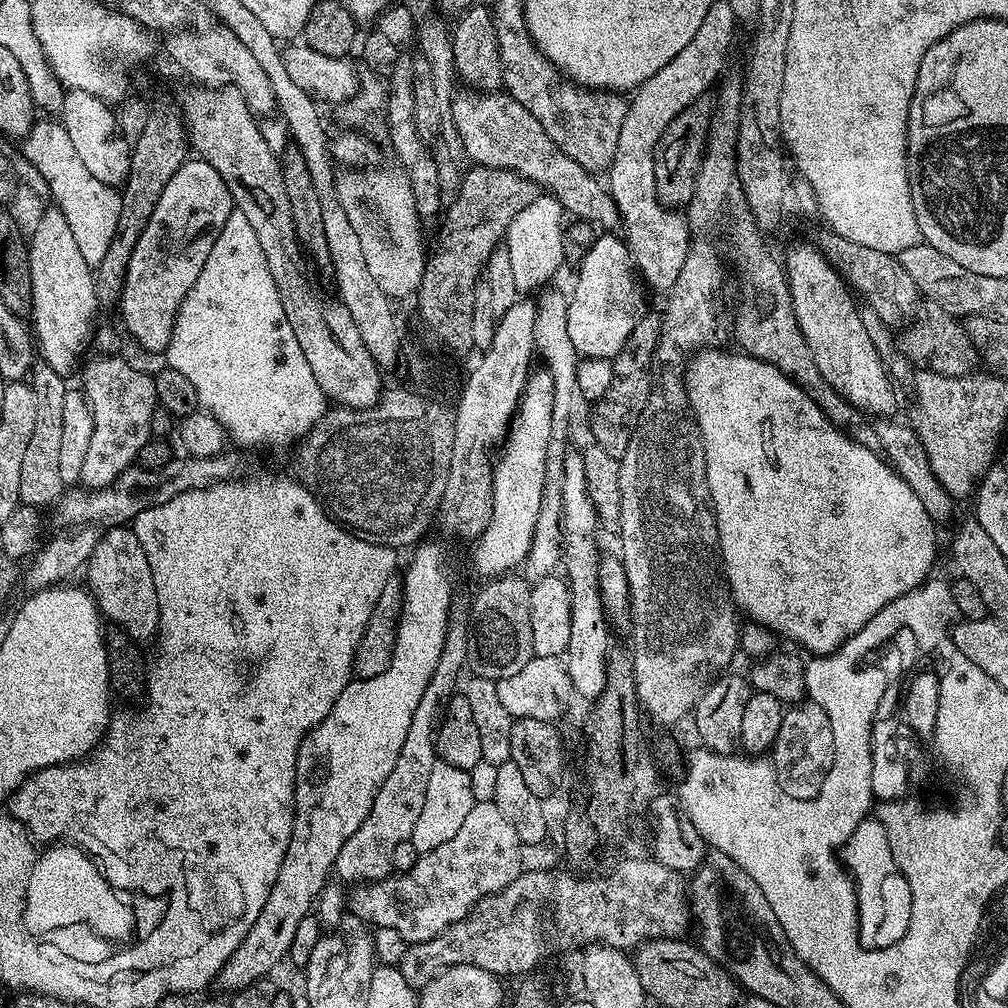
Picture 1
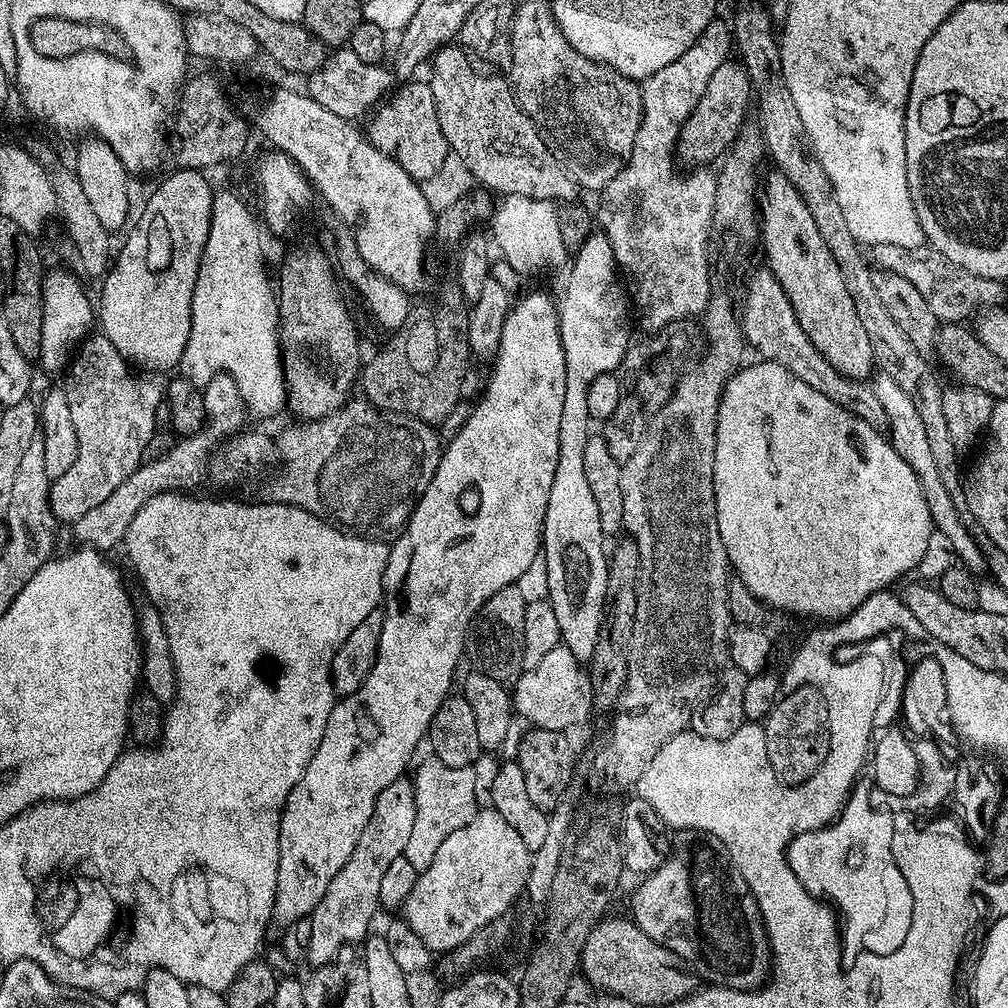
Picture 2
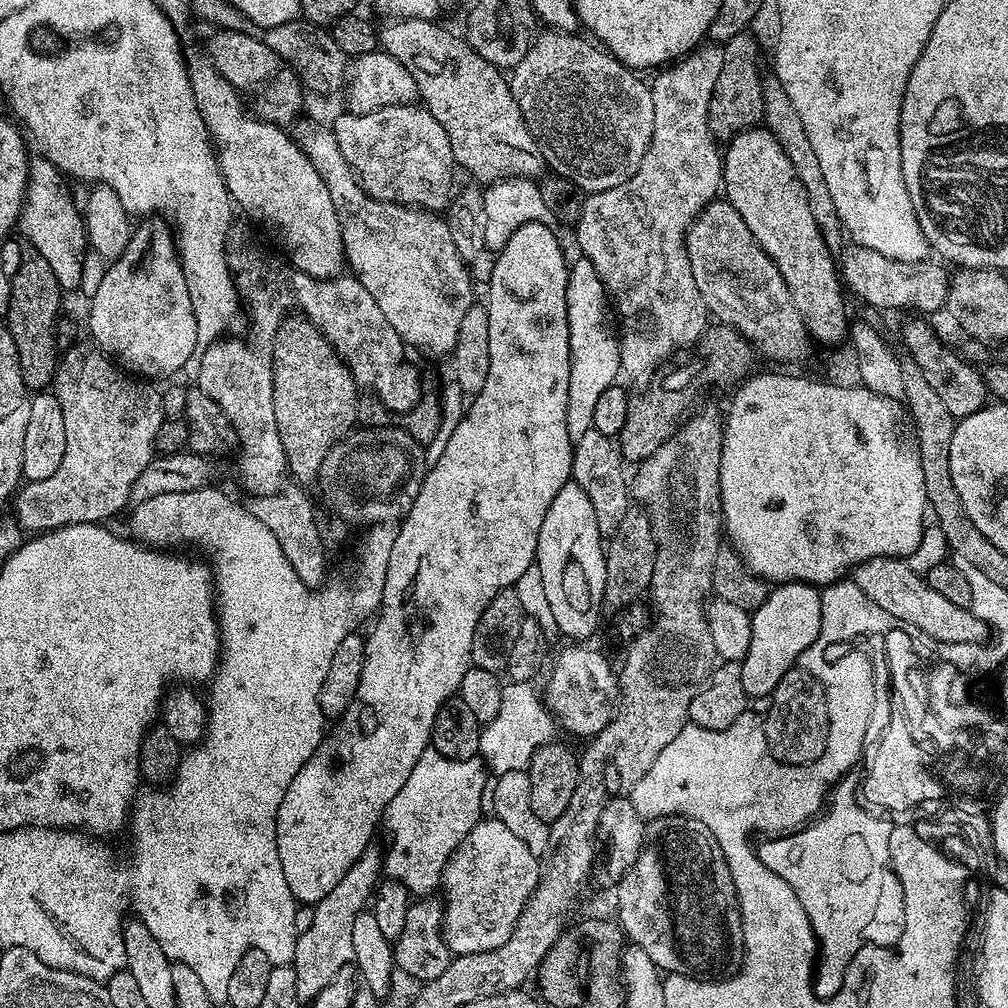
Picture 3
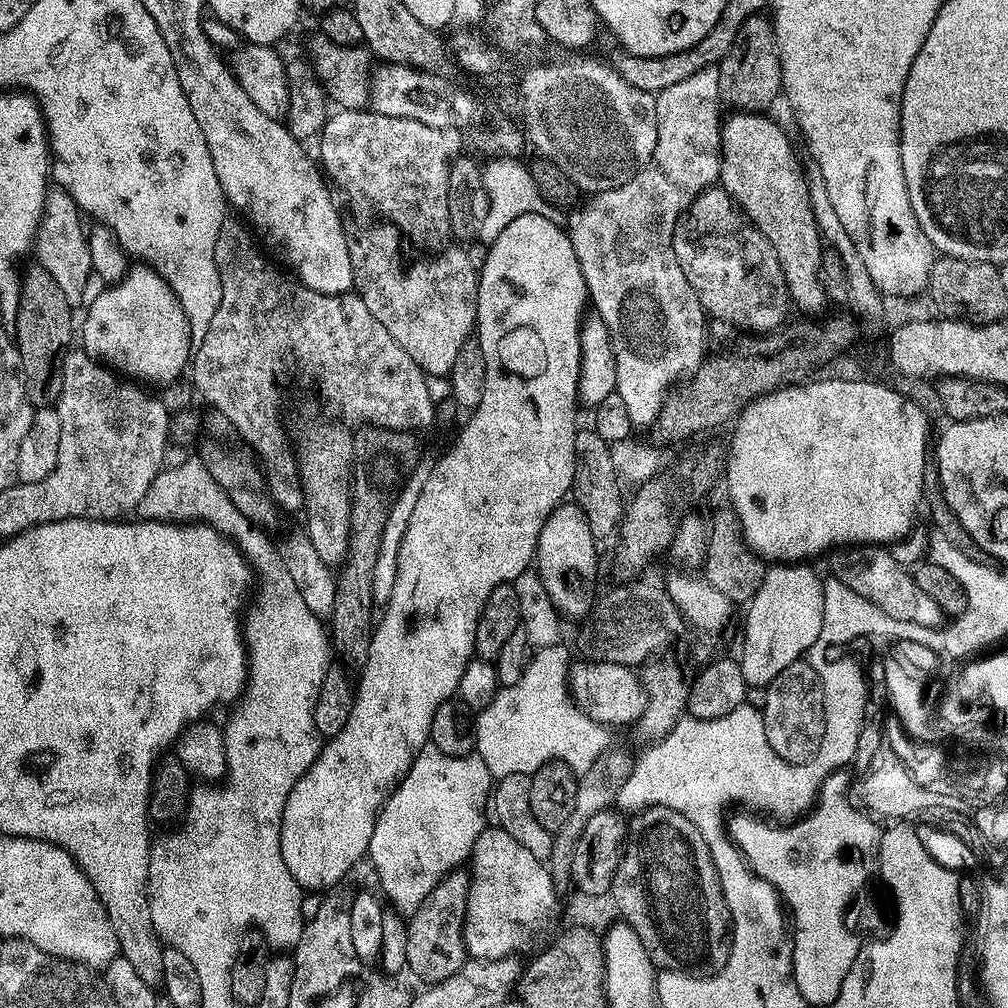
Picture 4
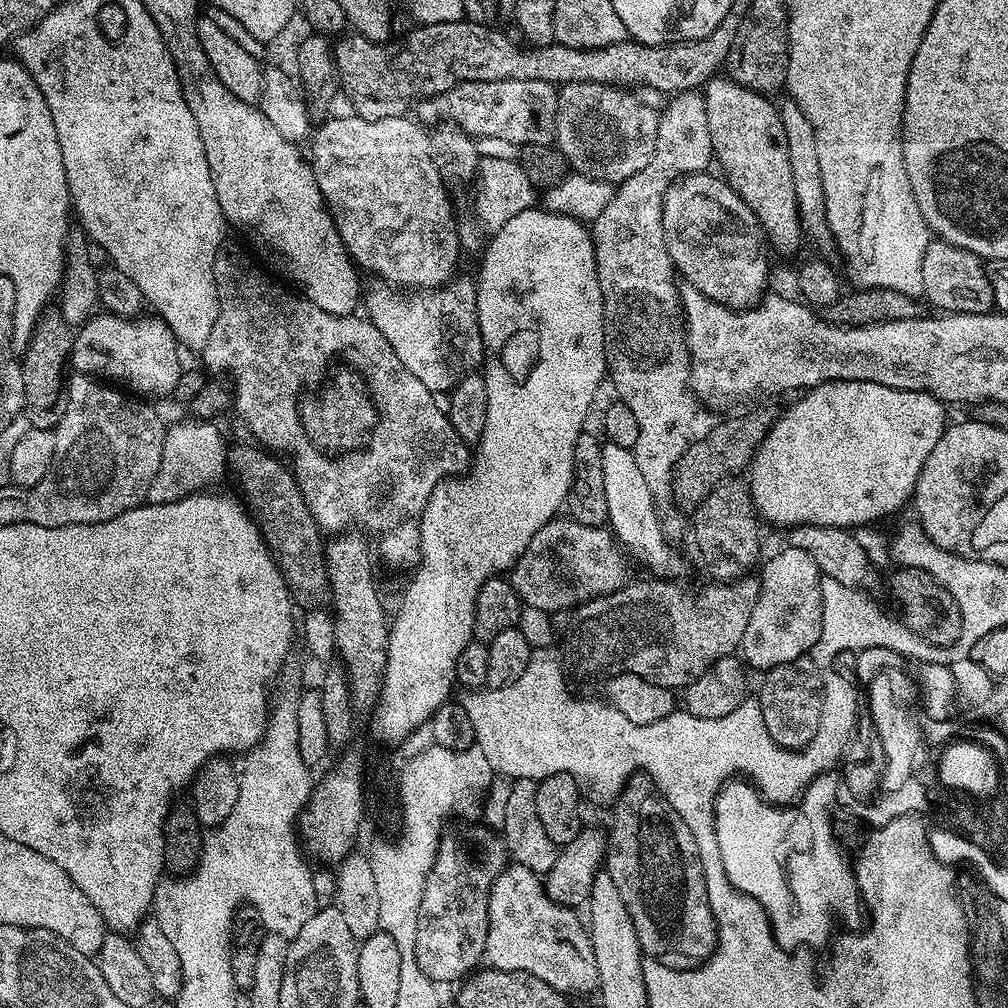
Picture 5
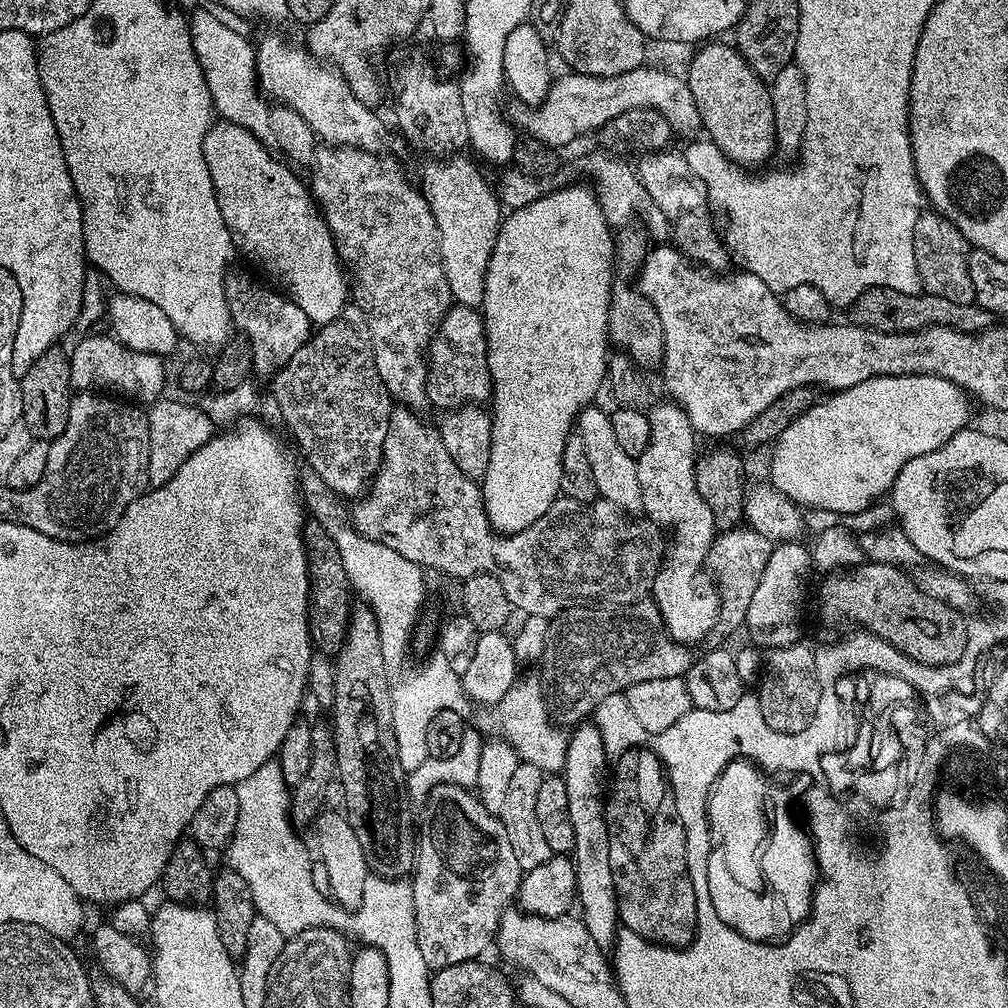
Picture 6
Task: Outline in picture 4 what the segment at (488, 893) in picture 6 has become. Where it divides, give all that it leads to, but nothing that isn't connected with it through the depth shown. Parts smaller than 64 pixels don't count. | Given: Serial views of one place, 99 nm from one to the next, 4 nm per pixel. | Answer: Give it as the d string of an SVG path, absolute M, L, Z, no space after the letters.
M467 871L447 872L426 894L422 906L413 916L407 917L406 934L407 967L423 980L425 985L437 984L460 969L466 959L464 943L464 920L468 914L468 895L472 886L472 877Z

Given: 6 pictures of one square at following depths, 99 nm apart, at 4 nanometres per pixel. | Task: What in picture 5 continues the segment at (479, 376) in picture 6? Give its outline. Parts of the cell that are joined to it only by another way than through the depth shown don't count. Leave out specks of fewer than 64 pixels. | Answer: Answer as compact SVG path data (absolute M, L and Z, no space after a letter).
M457 275L443 284L441 288L427 290L397 290L391 284L376 282L372 289L362 296L362 308L369 320L385 336L394 353L402 360L410 374L419 376L419 382L426 390L437 394L451 393L463 376L481 367L484 358L484 343L478 322L478 302L476 301L476 282L470 275Z

